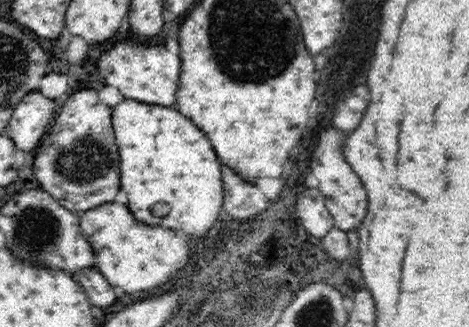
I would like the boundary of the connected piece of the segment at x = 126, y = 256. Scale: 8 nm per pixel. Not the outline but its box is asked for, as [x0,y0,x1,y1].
[77,201,188,298]

